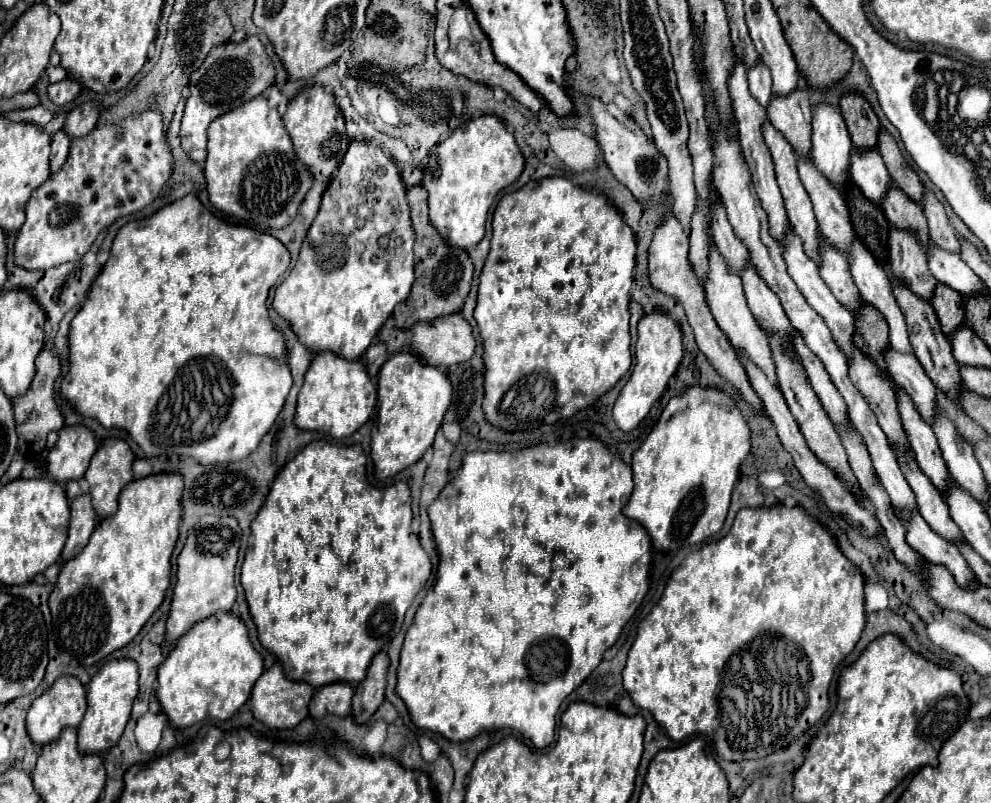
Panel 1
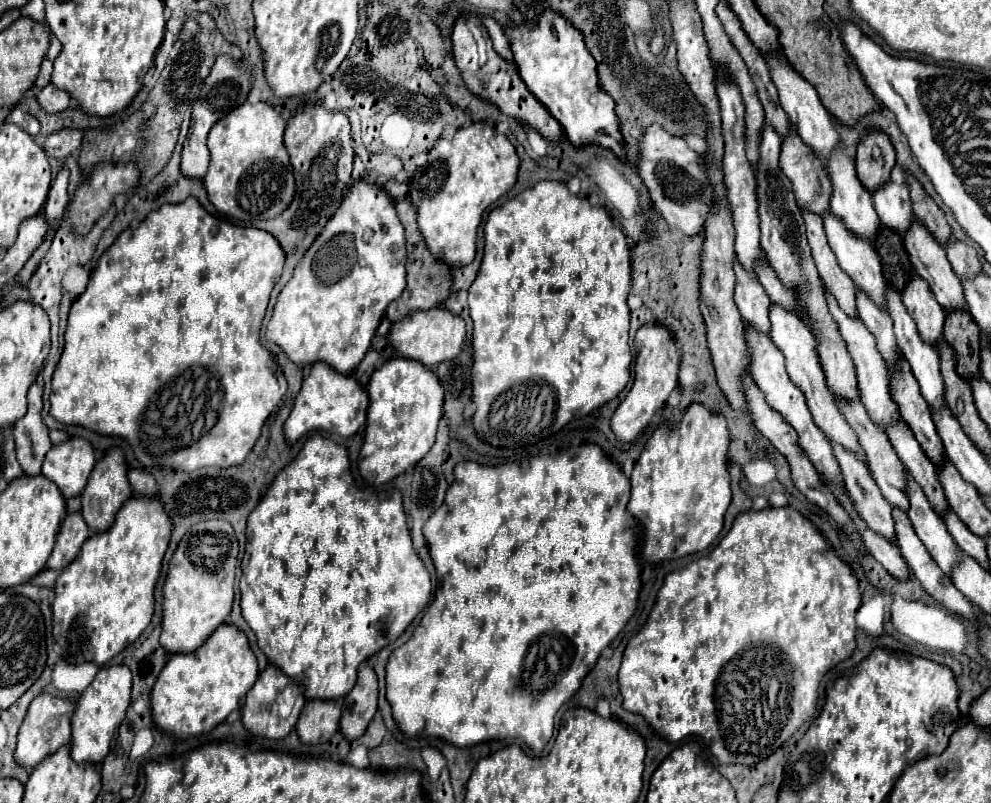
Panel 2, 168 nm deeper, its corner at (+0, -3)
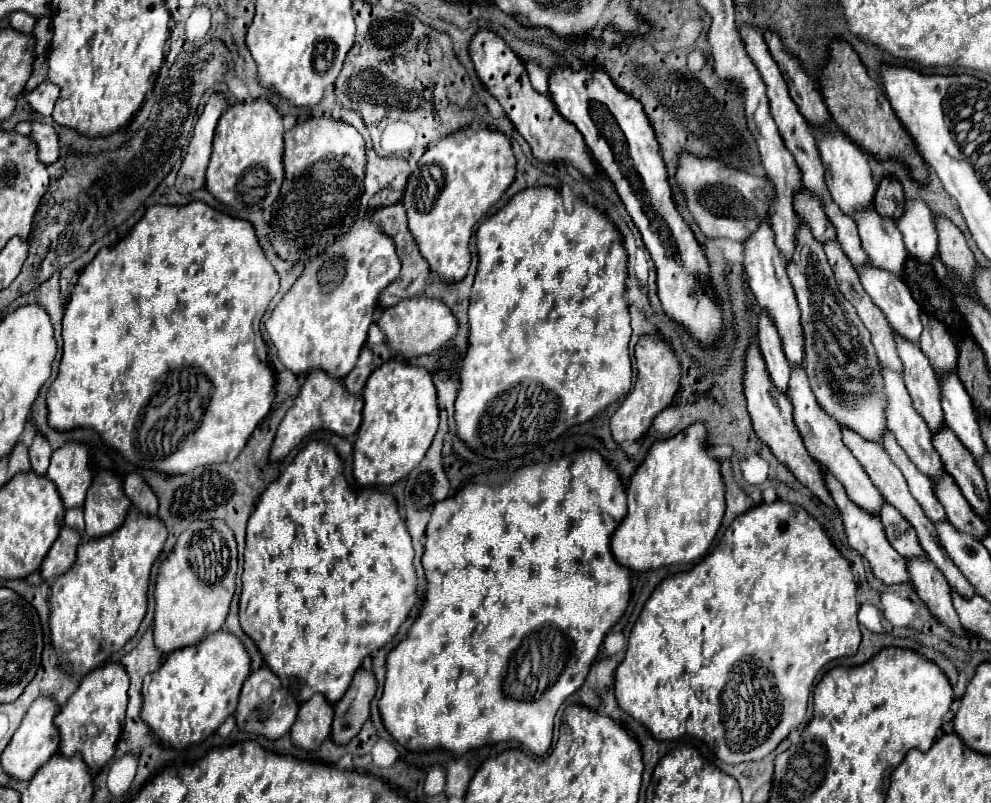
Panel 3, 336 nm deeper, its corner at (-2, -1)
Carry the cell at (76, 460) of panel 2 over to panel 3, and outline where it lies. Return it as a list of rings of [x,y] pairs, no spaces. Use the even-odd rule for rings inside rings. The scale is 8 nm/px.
[[[69,441],[51,455],[47,477],[55,483],[65,507],[81,507],[91,485],[89,451],[83,443]]]

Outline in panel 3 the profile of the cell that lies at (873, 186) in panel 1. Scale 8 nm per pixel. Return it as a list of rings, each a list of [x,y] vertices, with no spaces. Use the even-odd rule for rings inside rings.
[[[907,199],[905,201],[905,209],[899,215],[899,219],[895,221],[895,225],[897,225],[897,229],[903,235],[903,241],[905,241],[907,251],[915,259],[919,259],[921,263],[929,263],[931,257],[937,257],[939,251],[937,251],[937,235],[935,235],[935,225],[933,225],[933,213],[925,205],[925,201],[921,201],[921,199]]]

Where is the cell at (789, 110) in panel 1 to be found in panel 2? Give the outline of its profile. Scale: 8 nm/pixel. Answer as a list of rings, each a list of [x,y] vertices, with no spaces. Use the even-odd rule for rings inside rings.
[[[795,127],[793,131],[789,133],[789,139],[783,141],[783,151],[781,151],[781,169],[783,173],[789,177],[791,181],[791,189],[795,193],[795,199],[797,199],[797,205],[803,207],[805,211],[811,211],[811,213],[817,213],[817,215],[825,215],[831,211],[829,207],[829,201],[831,201],[831,181],[827,177],[827,173],[823,171],[823,165],[821,165],[821,159],[817,159],[817,155],[813,153],[811,147],[807,147],[801,137],[797,135]]]

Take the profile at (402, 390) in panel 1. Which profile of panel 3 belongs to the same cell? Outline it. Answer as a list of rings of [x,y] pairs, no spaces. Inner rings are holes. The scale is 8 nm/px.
[[[391,359],[369,375],[363,389],[363,401],[363,429],[357,431],[357,441],[353,445],[353,475],[361,487],[393,485],[395,481],[407,477],[415,465],[419,465],[435,437],[435,429],[439,425],[435,385],[431,385],[431,375],[427,373],[427,369]]]

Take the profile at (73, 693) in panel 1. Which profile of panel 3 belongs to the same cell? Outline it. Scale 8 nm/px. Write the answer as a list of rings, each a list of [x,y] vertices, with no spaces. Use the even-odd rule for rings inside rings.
[[[41,697],[41,699],[33,701],[31,709],[25,713],[19,729],[15,731],[11,743],[7,745],[7,749],[3,751],[3,757],[1,757],[1,765],[11,777],[15,777],[19,781],[29,781],[35,775],[35,771],[41,769],[49,761],[49,757],[57,753],[59,729],[53,723],[57,713],[59,713],[59,705],[51,697]]]

